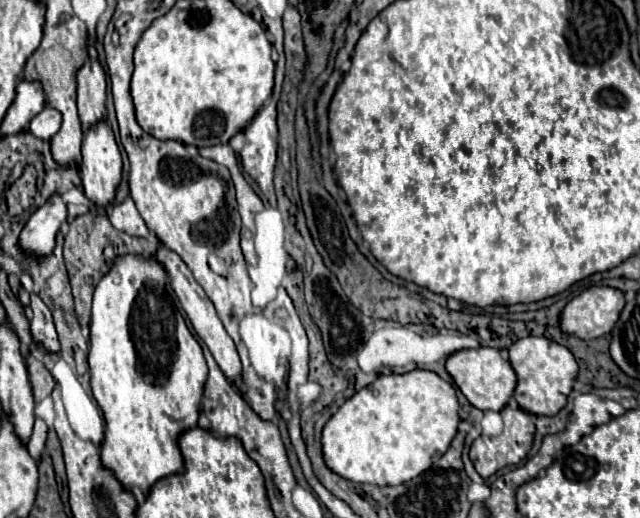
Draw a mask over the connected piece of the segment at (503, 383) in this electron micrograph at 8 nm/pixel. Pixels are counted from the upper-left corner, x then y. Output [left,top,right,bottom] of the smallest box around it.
[447,346,517,412]

